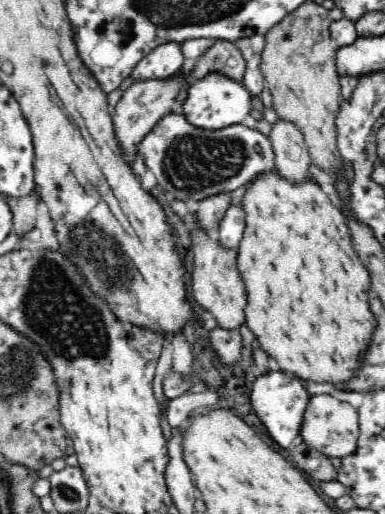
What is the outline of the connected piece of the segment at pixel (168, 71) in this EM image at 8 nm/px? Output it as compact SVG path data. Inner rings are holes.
M164 43L152 50L138 61L129 73L132 83L138 81L170 81L174 75L180 75L185 68L185 57L181 46L175 43Z

